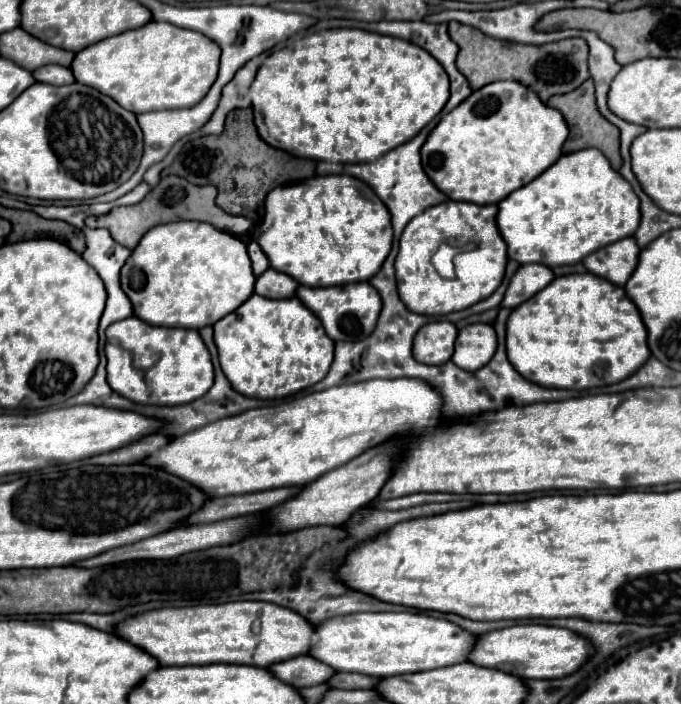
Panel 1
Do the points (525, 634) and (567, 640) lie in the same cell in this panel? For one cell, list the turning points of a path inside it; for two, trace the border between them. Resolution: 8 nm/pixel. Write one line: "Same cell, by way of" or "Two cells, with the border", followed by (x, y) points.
Same cell, by way of (559, 636)

